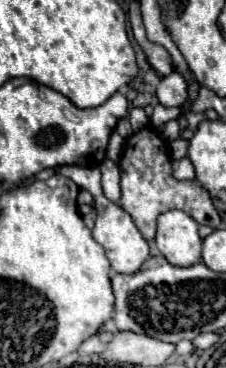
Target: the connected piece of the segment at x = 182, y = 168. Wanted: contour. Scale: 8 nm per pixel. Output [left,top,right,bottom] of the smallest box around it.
[172,158,194,180]

